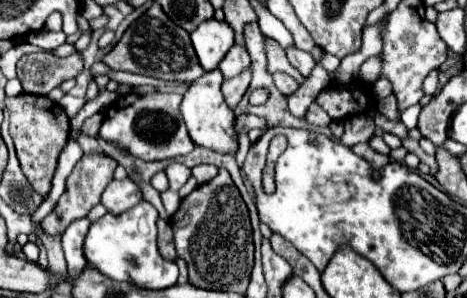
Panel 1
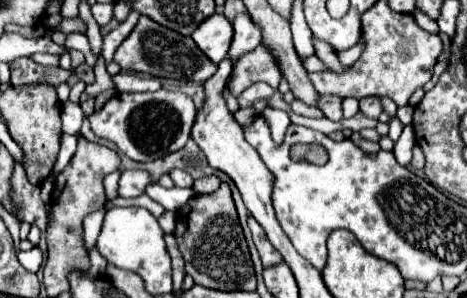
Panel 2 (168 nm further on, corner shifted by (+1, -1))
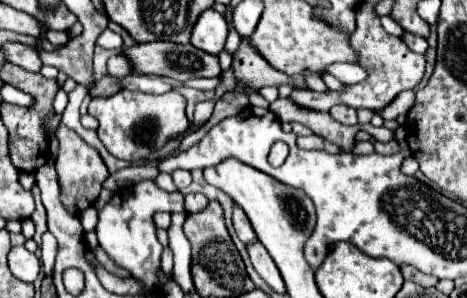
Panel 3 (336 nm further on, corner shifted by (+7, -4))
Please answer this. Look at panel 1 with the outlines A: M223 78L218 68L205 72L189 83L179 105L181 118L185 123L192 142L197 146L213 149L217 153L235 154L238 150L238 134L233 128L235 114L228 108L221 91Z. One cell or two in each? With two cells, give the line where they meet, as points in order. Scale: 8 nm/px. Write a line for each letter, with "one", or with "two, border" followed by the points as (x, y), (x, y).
A: one

